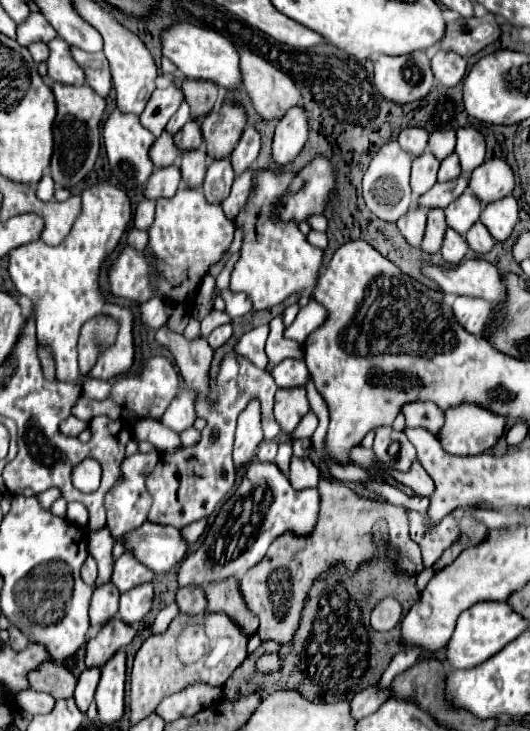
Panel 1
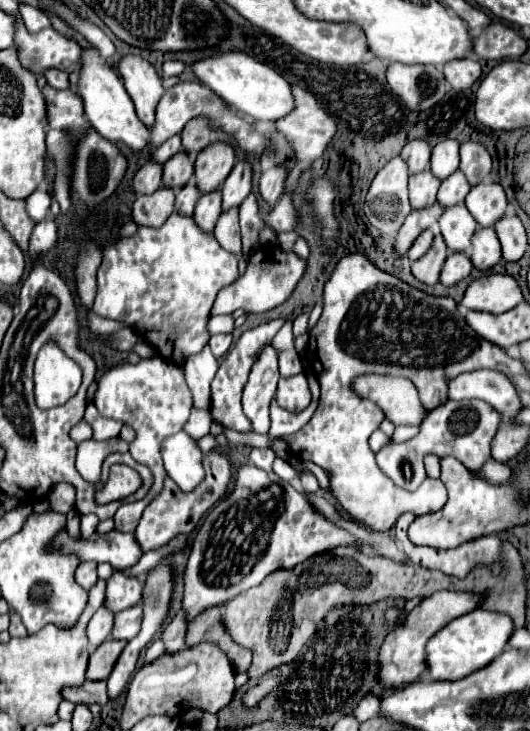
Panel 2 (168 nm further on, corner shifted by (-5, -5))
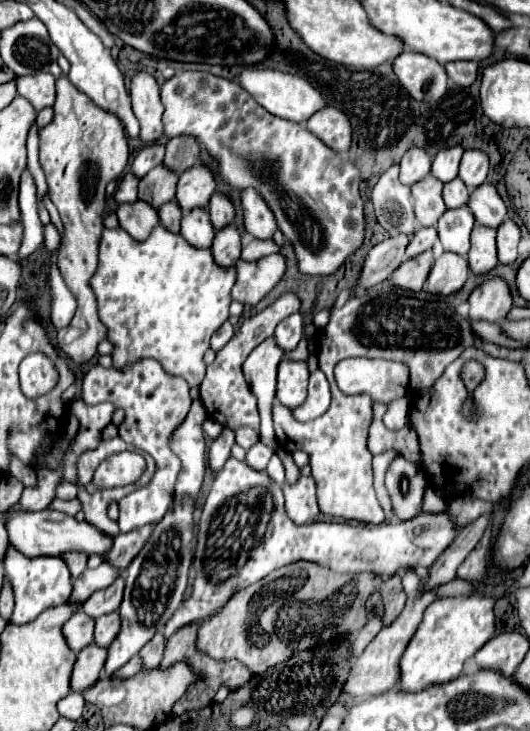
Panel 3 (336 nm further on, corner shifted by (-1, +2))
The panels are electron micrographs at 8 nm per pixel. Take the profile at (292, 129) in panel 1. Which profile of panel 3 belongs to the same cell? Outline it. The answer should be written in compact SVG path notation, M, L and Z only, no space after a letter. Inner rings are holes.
M245 189L245 193L241 193L241 207L245 231L255 239L271 239L277 231L275 219L255 189Z

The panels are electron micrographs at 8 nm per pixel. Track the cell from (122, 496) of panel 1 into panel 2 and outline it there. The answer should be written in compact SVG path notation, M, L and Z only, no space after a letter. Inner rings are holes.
M161 356L143 360L139 364L123 364L111 368L111 372L105 372L99 378L99 388L95 394L95 406L99 414L105 418L115 418L119 422L125 422L135 430L137 438L129 444L129 454L135 458L135 462L145 464L153 472L153 486L149 494L133 504L123 504L115 512L115 530L133 532L139 524L145 506L153 500L157 492L161 492L165 478L165 468L161 460L161 442L183 428L183 424L189 418L191 404L193 400L183 372L173 362L167 362Z

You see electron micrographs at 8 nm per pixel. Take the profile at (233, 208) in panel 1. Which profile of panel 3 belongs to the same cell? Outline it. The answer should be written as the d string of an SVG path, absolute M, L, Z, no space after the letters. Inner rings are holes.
M233 225L217 231L211 251L213 251L213 259L221 267L233 267L241 259L241 237L239 237L239 231Z

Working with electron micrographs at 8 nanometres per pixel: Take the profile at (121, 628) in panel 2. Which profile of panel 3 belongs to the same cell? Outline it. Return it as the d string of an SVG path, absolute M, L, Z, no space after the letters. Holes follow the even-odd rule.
M117 613L101 615L99 619L95 619L95 635L93 635L95 645L109 647L109 643L119 633L119 625L121 625L121 621L119 621L119 615Z

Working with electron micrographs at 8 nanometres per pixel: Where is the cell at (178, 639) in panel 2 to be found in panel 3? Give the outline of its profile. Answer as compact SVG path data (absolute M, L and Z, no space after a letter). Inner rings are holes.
M157 633L157 635L139 651L141 669L157 669L163 651L165 651L165 637L163 637L161 633Z

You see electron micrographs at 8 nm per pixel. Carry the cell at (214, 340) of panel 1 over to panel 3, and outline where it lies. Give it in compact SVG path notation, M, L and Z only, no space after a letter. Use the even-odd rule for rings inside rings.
M225 321L225 323L213 333L213 337L211 337L211 349L213 349L213 351L219 351L221 347L225 347L225 345L229 343L229 339L233 337L233 333L235 333L233 325L231 325L229 321Z

